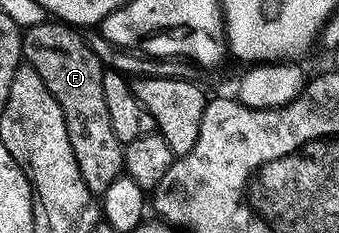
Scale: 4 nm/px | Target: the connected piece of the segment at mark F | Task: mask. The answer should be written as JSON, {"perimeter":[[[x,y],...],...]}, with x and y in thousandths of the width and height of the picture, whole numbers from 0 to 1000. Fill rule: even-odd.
{"perimeter":[[[180,94],[109,103],[68,133],[65,232],[74,270],[130,335],[130,369],[142,369],[189,489],[201,609],[212,609],[212,661],[224,661],[224,712],[236,712],[236,764],[248,764],[265,828],[304,833],[363,751],[366,627],[330,575],[319,451],[307,442],[307,279],[268,215],[257,159],[230,137],[239,133],[227,116]]]}

